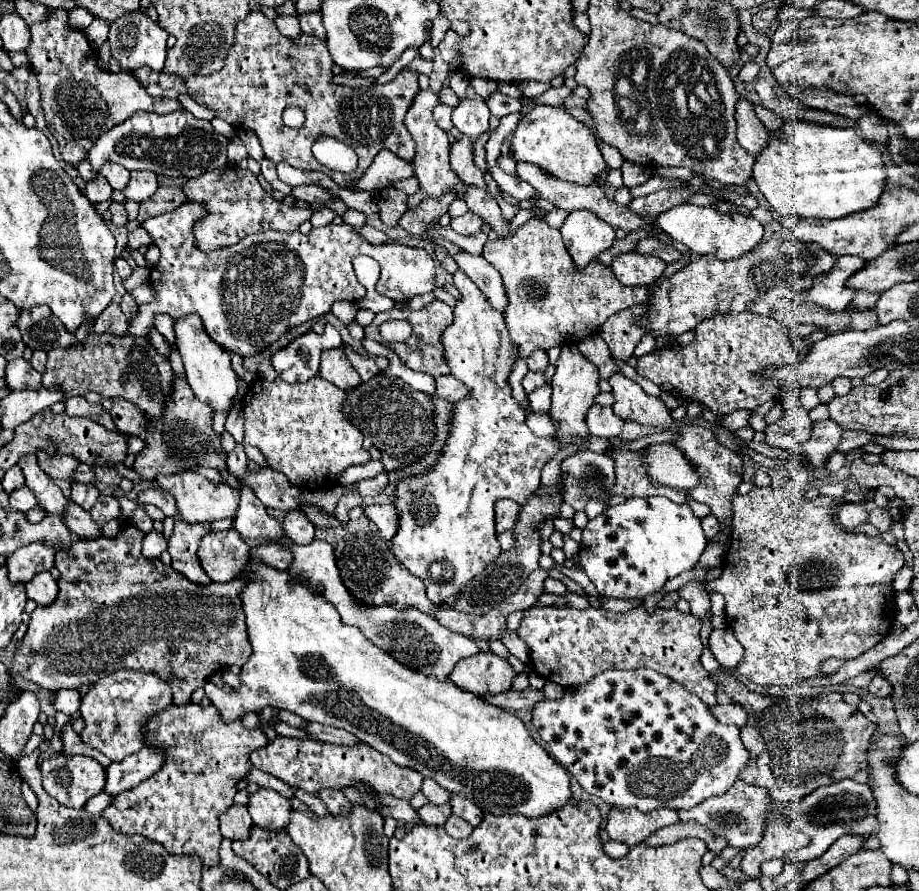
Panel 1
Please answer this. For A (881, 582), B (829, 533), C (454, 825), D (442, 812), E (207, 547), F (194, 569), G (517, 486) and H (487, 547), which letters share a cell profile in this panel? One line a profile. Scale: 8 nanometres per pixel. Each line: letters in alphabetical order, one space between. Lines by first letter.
A B
C
D
E
F
G H

